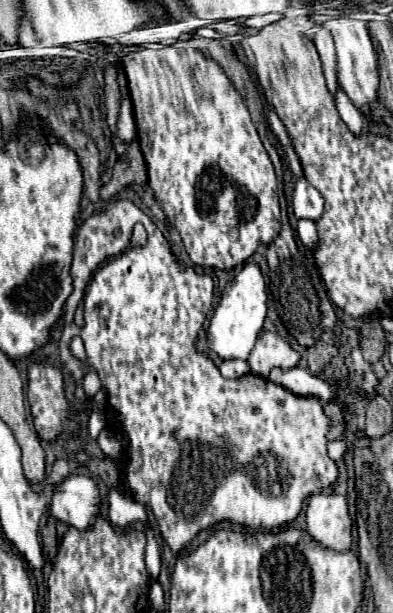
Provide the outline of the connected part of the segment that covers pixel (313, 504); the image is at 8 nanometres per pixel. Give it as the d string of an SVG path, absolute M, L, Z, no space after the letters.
M312 494L306 508L306 532L324 548L346 552L352 544L352 520L340 494Z

